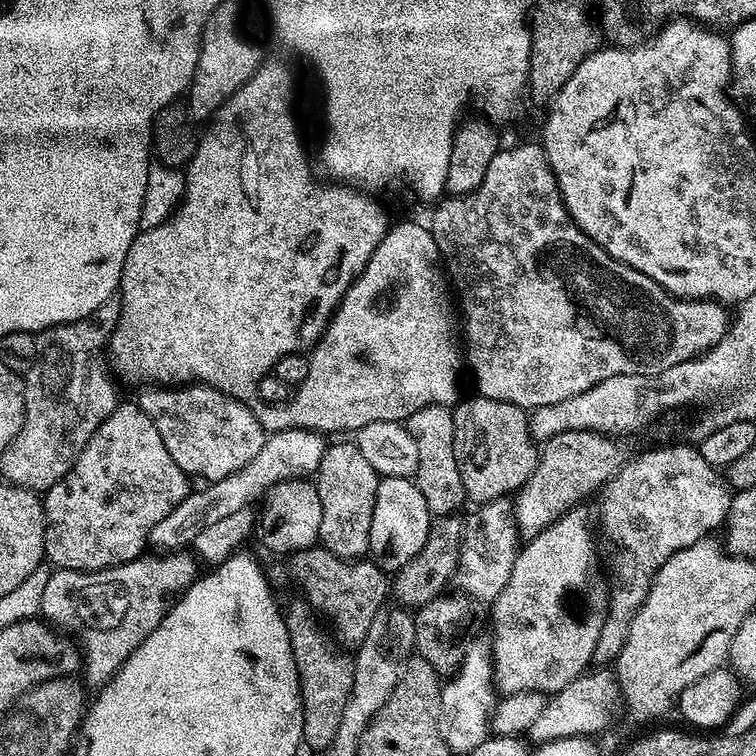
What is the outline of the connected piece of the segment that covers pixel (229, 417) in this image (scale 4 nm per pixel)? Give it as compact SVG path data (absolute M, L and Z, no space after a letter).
M199 382L191 386L152 386L138 397L144 413L154 422L170 458L190 478L201 476L204 482L221 480L242 470L262 450L265 425L256 421L249 405Z

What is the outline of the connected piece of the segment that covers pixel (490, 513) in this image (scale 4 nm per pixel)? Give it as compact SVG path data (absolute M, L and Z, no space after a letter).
M508 498L491 500L489 504L479 505L475 511L462 524L458 588L473 601L481 600L484 606L488 606L498 598L498 594L502 594L502 590L506 590L506 582L510 582L510 570L514 570L518 551L516 517L513 501Z

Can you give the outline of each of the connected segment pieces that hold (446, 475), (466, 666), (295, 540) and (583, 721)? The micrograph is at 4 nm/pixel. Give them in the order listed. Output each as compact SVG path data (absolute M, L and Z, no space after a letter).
M447 404L426 406L408 416L406 427L410 438L414 438L418 446L418 466L414 479L418 490L422 490L422 498L426 498L426 506L436 518L455 513L456 507L465 503L466 497L458 466L454 462L452 408Z
M473 639L469 643L460 658L458 671L452 678L453 680L449 684L447 681L440 690L440 733L453 754L466 754L488 740L492 712L496 709L498 699L492 649L487 639Z
M293 478L277 482L264 493L259 508L260 521L256 524L256 536L266 551L287 557L289 554L305 552L319 541L322 502L318 502L318 490L311 479Z
M600 666L595 670L589 670L584 675L574 678L574 682L562 686L562 690L547 697L542 714L526 734L533 745L539 746L546 742L554 742L558 738L571 736L596 738L599 737L599 732L604 732L611 726L620 704L622 708L619 678L611 667Z

